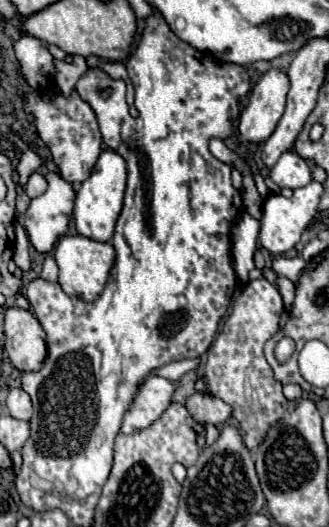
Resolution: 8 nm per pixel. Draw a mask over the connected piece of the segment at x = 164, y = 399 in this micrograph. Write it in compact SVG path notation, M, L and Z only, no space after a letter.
M150 375L140 387L140 393L136 395L130 411L124 417L122 433L136 433L158 421L166 407L172 403L174 389L176 385L172 381Z

